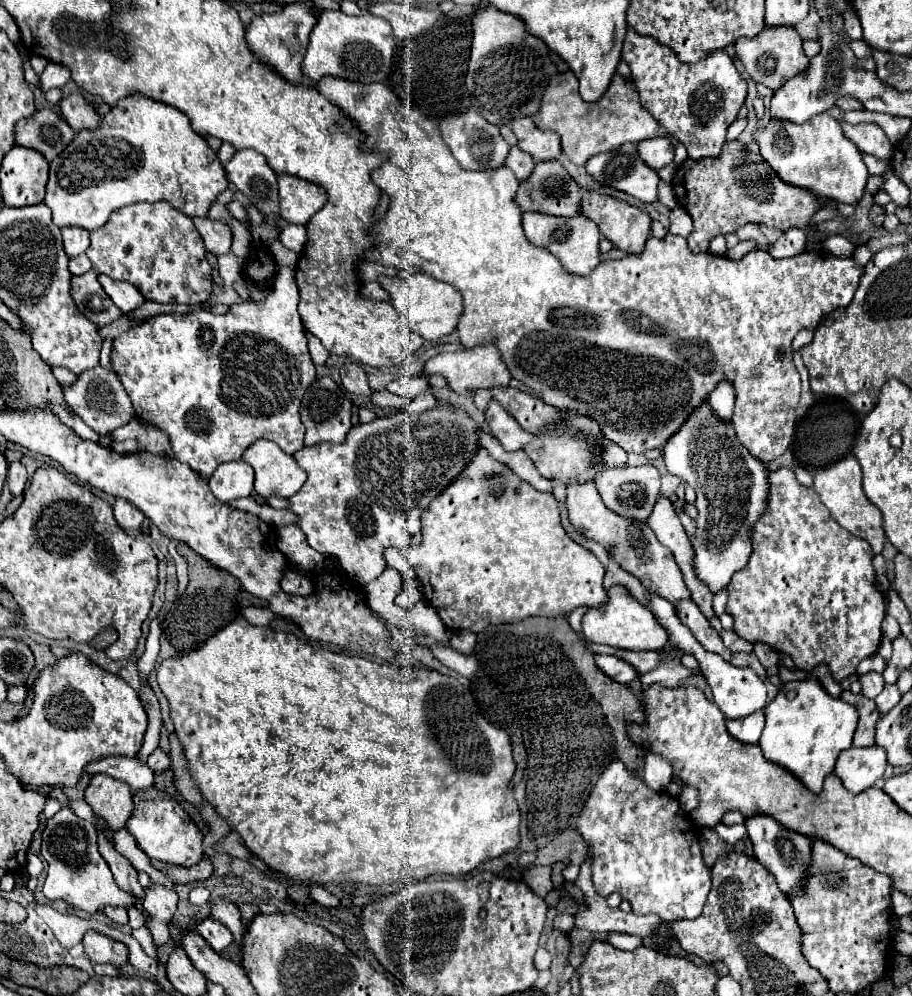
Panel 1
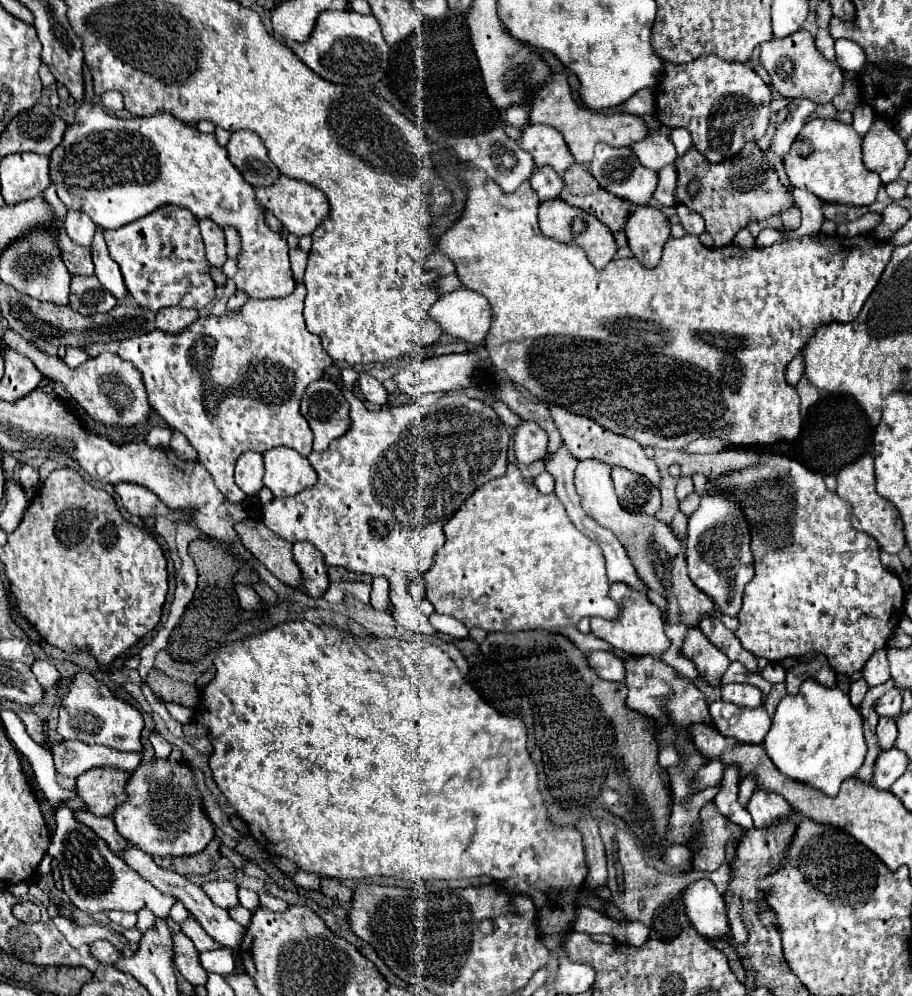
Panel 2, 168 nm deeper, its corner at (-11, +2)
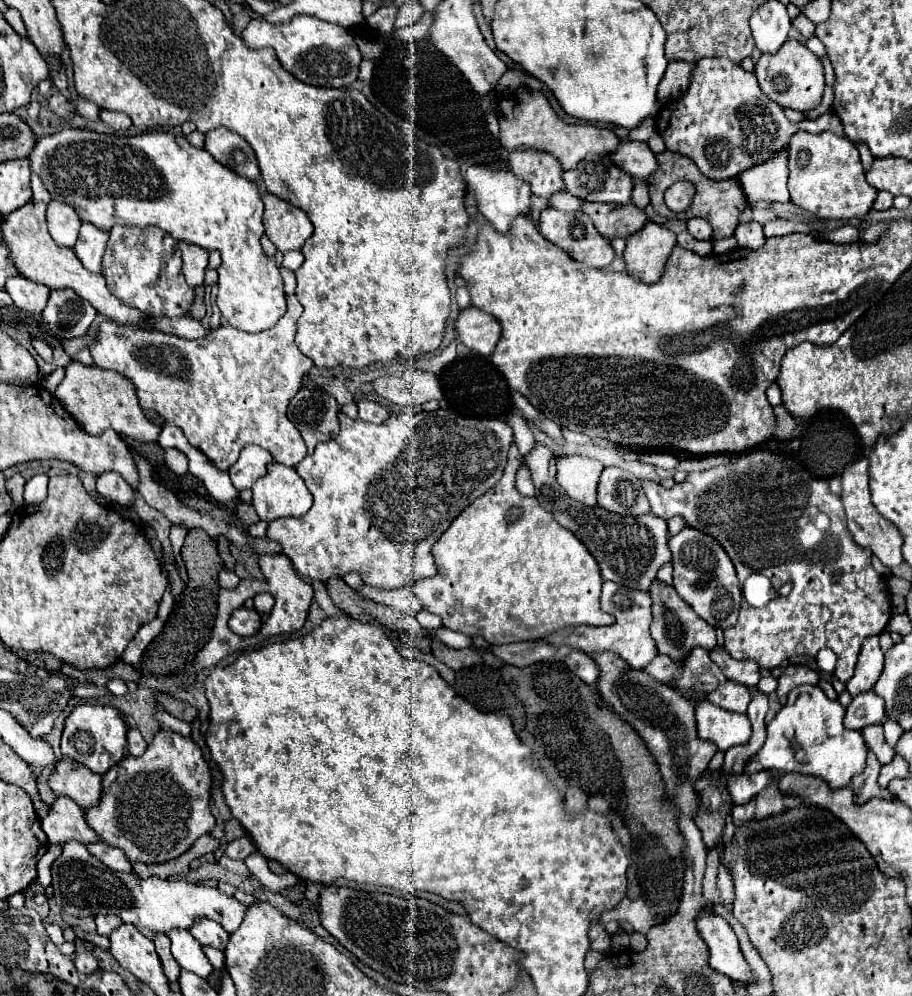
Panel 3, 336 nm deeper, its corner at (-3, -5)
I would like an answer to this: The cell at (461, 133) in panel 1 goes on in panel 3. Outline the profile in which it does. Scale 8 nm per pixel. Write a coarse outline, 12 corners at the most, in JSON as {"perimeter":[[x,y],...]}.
{"perimeter":[[459,163],[483,217],[501,233],[531,189],[511,169]]}

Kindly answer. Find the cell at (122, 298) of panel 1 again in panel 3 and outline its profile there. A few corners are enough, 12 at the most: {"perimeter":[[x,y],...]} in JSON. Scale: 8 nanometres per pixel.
{"perimeter":[[81,225],[73,251],[91,273],[103,273],[105,231]]}

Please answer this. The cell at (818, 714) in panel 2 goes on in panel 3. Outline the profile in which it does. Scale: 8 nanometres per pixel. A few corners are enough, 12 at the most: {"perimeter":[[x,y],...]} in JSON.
{"perimeter":[[795,687],[744,769],[821,777],[863,771],[861,731],[819,687]]}

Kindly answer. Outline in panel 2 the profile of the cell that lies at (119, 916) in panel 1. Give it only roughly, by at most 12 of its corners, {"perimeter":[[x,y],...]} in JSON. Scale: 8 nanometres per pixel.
{"perimeter":[[107,912],[111,922],[133,928],[137,914]]}

